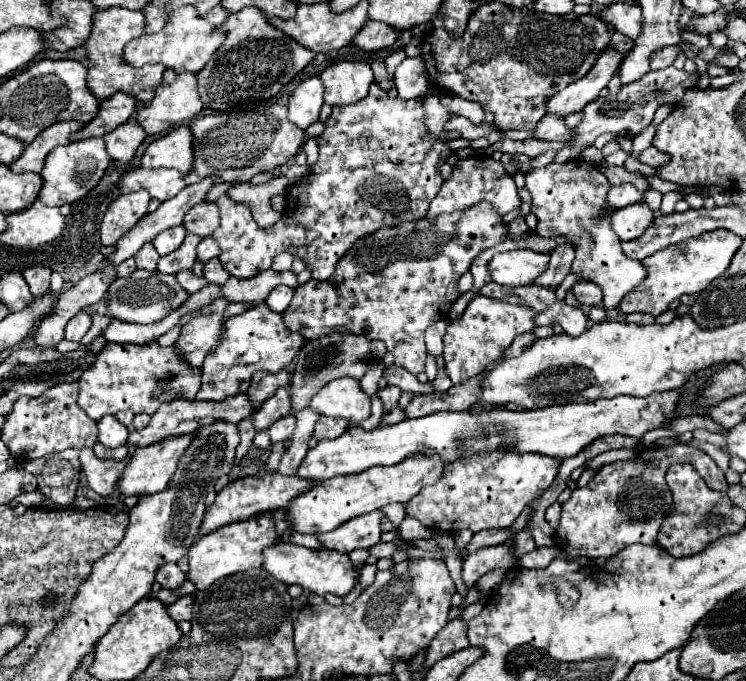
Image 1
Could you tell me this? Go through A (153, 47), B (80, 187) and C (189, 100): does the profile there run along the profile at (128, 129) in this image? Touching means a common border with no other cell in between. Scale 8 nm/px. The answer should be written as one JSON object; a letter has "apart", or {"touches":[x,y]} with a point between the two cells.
{"A":"apart","B":{"touches":[106,150]},"C":{"touches":[140,126]}}

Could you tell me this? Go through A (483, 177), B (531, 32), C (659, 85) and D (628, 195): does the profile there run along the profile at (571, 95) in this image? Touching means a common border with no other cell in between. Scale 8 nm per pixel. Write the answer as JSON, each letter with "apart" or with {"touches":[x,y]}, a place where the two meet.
{"A":"apart","B":{"touches":[574,81]},"C":{"touches":[589,102]},"D":"apart"}

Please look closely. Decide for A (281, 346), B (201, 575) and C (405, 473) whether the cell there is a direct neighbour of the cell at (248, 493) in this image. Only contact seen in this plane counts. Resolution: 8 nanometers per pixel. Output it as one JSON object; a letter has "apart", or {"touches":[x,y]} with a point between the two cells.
{"A":"apart","B":{"touches":[236,521]},"C":{"touches":[299,494]}}

